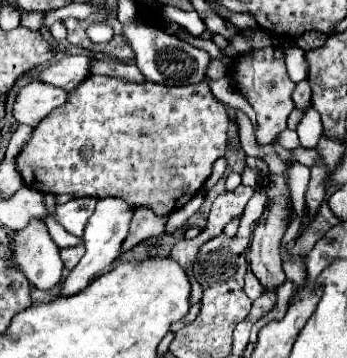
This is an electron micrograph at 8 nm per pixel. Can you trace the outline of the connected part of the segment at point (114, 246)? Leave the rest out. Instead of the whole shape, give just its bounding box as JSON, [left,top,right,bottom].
[60,198,136,296]

